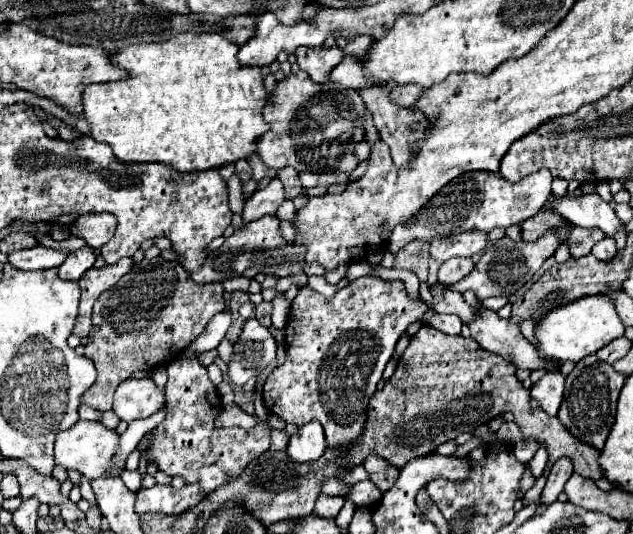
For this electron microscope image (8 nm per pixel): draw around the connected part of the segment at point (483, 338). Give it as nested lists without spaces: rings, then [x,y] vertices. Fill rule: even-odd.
[[[479,304],[479,318],[469,324],[471,338],[479,342],[481,348],[499,354],[509,360],[515,368],[527,370],[549,370],[557,372],[559,364],[555,360],[545,360],[535,352],[535,346],[521,334],[519,326],[511,320],[499,318],[497,312],[487,310]]]

